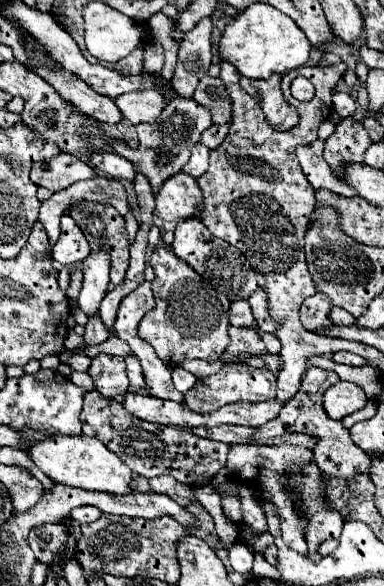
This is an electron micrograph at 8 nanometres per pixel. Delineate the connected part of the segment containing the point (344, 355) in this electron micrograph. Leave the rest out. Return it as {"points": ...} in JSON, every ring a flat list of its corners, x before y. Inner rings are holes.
{"points":[[335,352,331,356,331,360,339,362,339,364,347,364,347,366,363,366,363,364,367,364,367,360,363,360,357,354,351,354,351,352]]}

